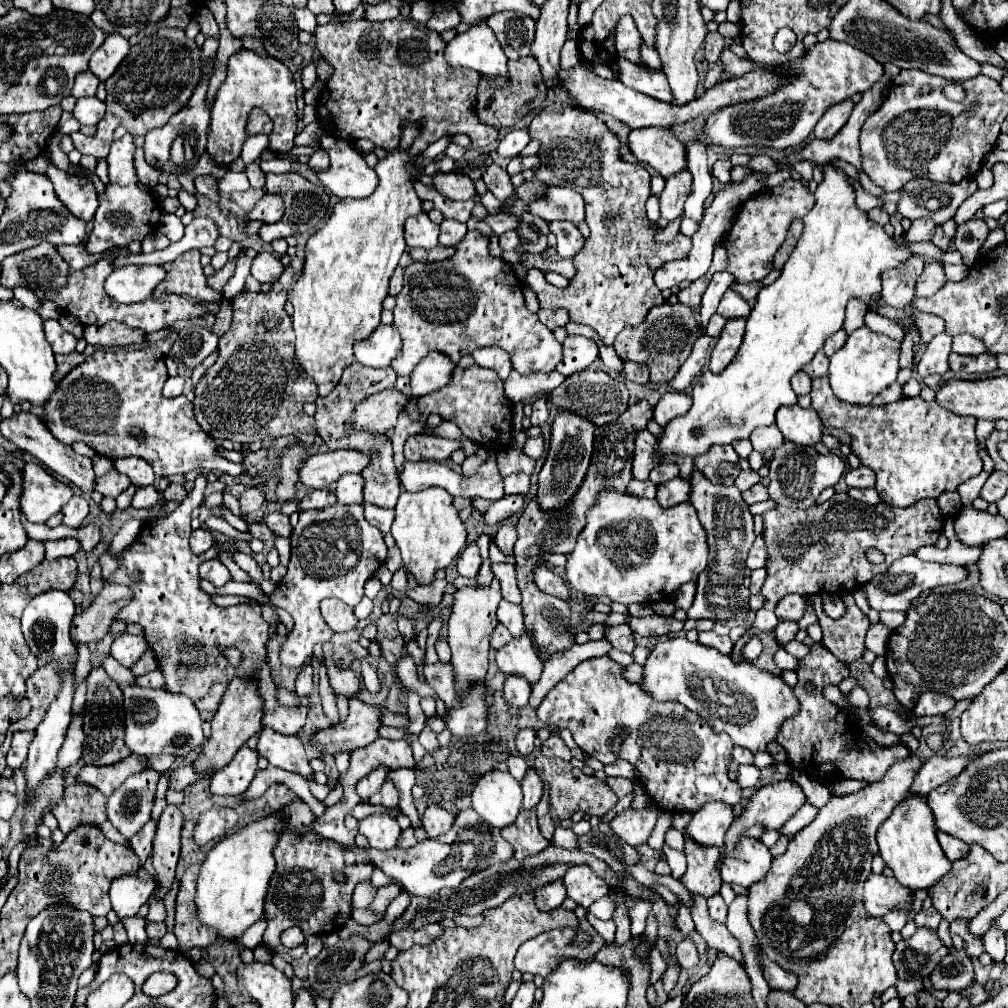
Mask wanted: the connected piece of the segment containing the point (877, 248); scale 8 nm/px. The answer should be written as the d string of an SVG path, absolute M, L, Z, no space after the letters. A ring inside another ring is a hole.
M827 164L823 168L823 180L815 190L815 206L803 218L803 234L799 236L789 260L785 262L781 276L771 284L759 290L757 302L747 318L747 330L743 344L731 364L719 372L703 372L693 388L693 406L687 414L677 416L673 424L667 424L665 434L659 438L657 450L663 456L671 454L689 454L693 458L705 454L715 444L731 444L739 438L749 438L753 428L775 424L775 414L781 406L797 404L797 394L793 392L789 380L803 364L811 362L815 352L823 342L843 328L845 306L849 300L859 300L865 306L871 306L881 298L881 274L889 268L897 268L909 258L911 250L901 246L889 236L883 226L875 224L867 212L859 210L855 204L855 188L845 174L845 170Z

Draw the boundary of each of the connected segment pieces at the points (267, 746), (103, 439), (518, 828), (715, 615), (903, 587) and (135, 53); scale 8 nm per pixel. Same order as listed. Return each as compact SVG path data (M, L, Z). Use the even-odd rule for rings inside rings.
M263 728L257 744L259 756L265 756L271 766L283 768L293 774L301 774L305 780L313 780L313 768L309 766L305 746L295 736L283 736L271 728Z
M87 345L83 354L89 356L89 360L73 368L57 384L57 392L53 392L45 404L43 420L57 440L63 444L85 442L101 456L111 460L139 456L149 460L157 476L165 478L193 470L203 470L205 474L219 470L231 476L245 472L243 464L223 460L215 454L215 442L197 424L193 416L193 404L187 396L165 398L161 394L169 374L165 368L165 354L159 348L143 346L137 350L97 349ZM101 388L103 404L99 398L95 404L93 396L97 396L95 392ZM133 428L141 428L141 436L135 436Z
M531 808L529 812L521 810L521 816L517 816L517 820L509 828L505 828L505 830L501 828L501 836L511 844L515 858L525 858L525 856L537 854L549 846L549 840L545 840L539 834L535 808Z
M697 468L691 472L691 496L689 502L695 506L699 520L707 532L709 540L709 564L707 574L701 572L697 580L697 594L693 606L687 610L687 618L711 618L729 628L743 626L749 616L749 590L743 586L745 578L745 558L755 540L753 514L743 502L737 486L715 486L709 478L701 476Z
M903 556L901 560L893 562L885 574L875 576L871 582L865 584L869 606L875 610L899 610L905 612L913 598L917 598L921 592L929 592L937 586L947 584L959 584L969 576L967 566L955 566L955 564L937 564L937 562L923 562L915 556Z
M159 28L155 34L145 36L139 44L131 46L129 54L115 70L107 84L107 112L97 124L93 136L81 132L71 134L75 148L81 154L91 154L95 158L107 158L113 144L113 130L125 126L133 136L145 136L153 128L161 128L175 116L193 94L201 80L201 50L193 40L185 36L179 28Z

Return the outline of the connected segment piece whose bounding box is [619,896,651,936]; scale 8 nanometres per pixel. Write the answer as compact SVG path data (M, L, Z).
M619 896L619 900L623 900L625 904L631 906L631 910L629 912L629 916L631 918L631 935L639 936L641 935L646 927L646 921L649 915L649 911L651 909L651 904L638 900L637 902L633 902L630 898L626 896Z

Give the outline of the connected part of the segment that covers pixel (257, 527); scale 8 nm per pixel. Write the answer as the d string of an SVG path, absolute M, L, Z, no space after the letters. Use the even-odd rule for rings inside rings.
M247 524L247 530L249 530L249 534L251 534L253 538L259 538L259 540L263 540L263 542L275 536L265 524Z

